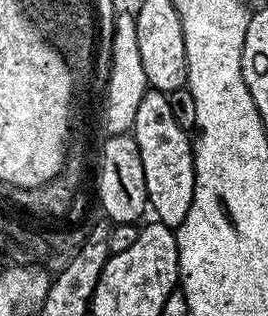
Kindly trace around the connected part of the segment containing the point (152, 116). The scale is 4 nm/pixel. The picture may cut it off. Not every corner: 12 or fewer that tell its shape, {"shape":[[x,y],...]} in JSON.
{"shape":[[148,88],[133,136],[150,212],[177,227],[195,190],[195,151]]}

